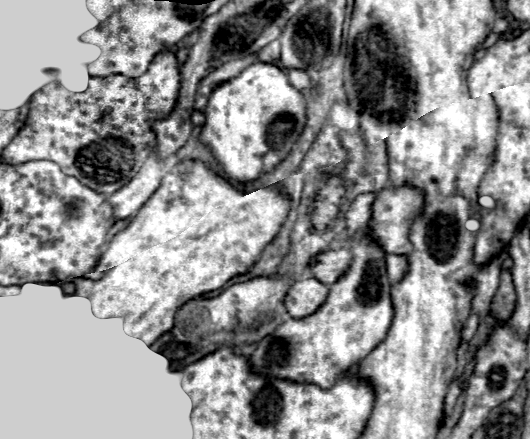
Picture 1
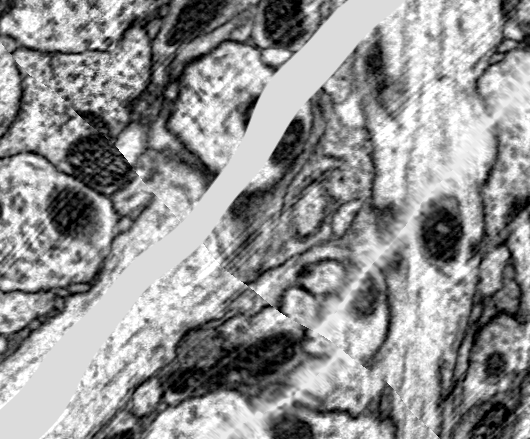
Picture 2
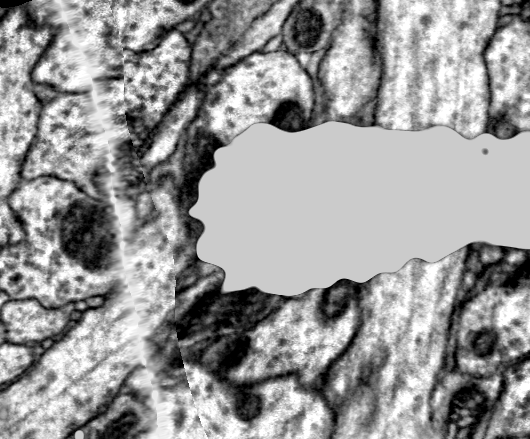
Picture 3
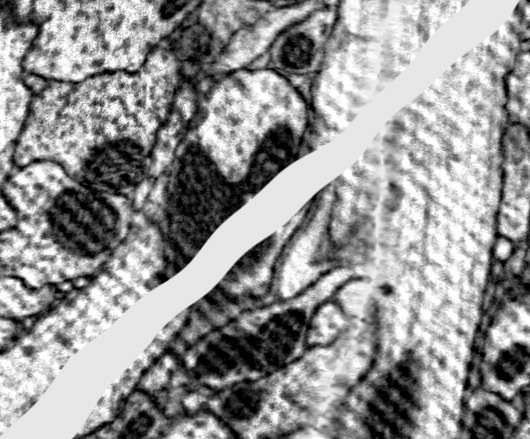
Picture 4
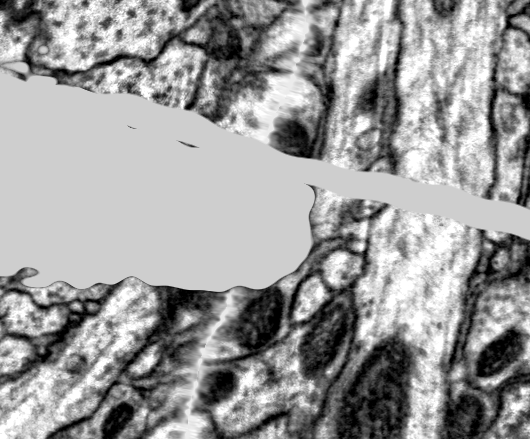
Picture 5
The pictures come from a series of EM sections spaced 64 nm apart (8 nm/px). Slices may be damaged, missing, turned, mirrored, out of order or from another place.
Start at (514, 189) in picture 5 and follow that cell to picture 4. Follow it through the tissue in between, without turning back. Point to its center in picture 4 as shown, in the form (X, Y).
(520, 158)

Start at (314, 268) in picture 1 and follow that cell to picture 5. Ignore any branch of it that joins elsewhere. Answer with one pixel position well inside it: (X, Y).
(340, 268)

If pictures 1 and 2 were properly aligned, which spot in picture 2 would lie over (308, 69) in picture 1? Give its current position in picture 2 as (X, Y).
(284, 47)

